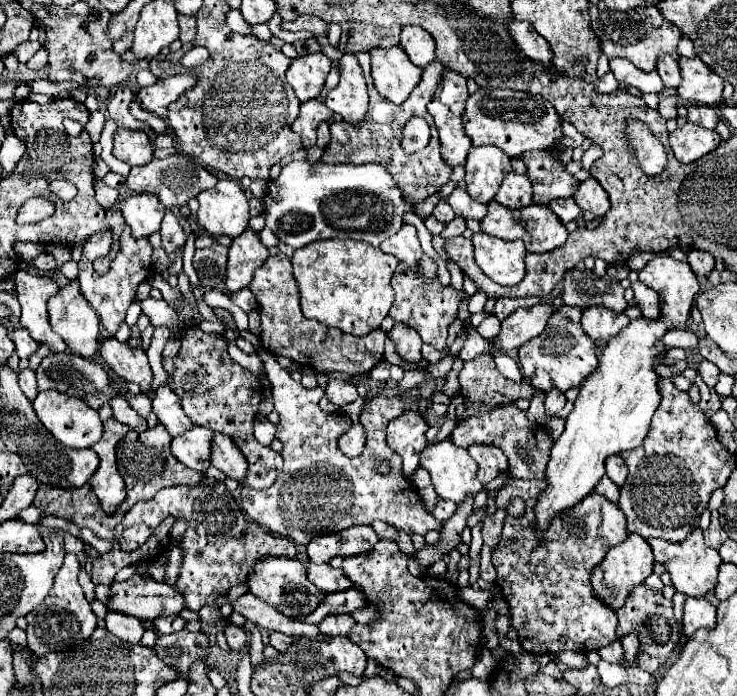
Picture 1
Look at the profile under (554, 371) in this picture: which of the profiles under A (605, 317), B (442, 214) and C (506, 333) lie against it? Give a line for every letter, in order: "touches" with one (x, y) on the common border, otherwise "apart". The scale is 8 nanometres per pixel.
A: touches (583, 328)
B: apart
C: touches (542, 331)

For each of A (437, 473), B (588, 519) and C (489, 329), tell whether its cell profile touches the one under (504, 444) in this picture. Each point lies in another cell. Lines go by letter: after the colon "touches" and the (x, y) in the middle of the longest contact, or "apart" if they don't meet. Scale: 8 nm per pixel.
A: touches (457, 445)
B: touches (529, 478)
C: apart

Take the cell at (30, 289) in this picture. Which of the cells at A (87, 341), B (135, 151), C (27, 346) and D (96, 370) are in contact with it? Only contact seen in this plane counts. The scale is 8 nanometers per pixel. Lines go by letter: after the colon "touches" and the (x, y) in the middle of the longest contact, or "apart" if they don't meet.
A: touches (49, 321)
B: apart
C: touches (31, 335)
D: touches (60, 351)

